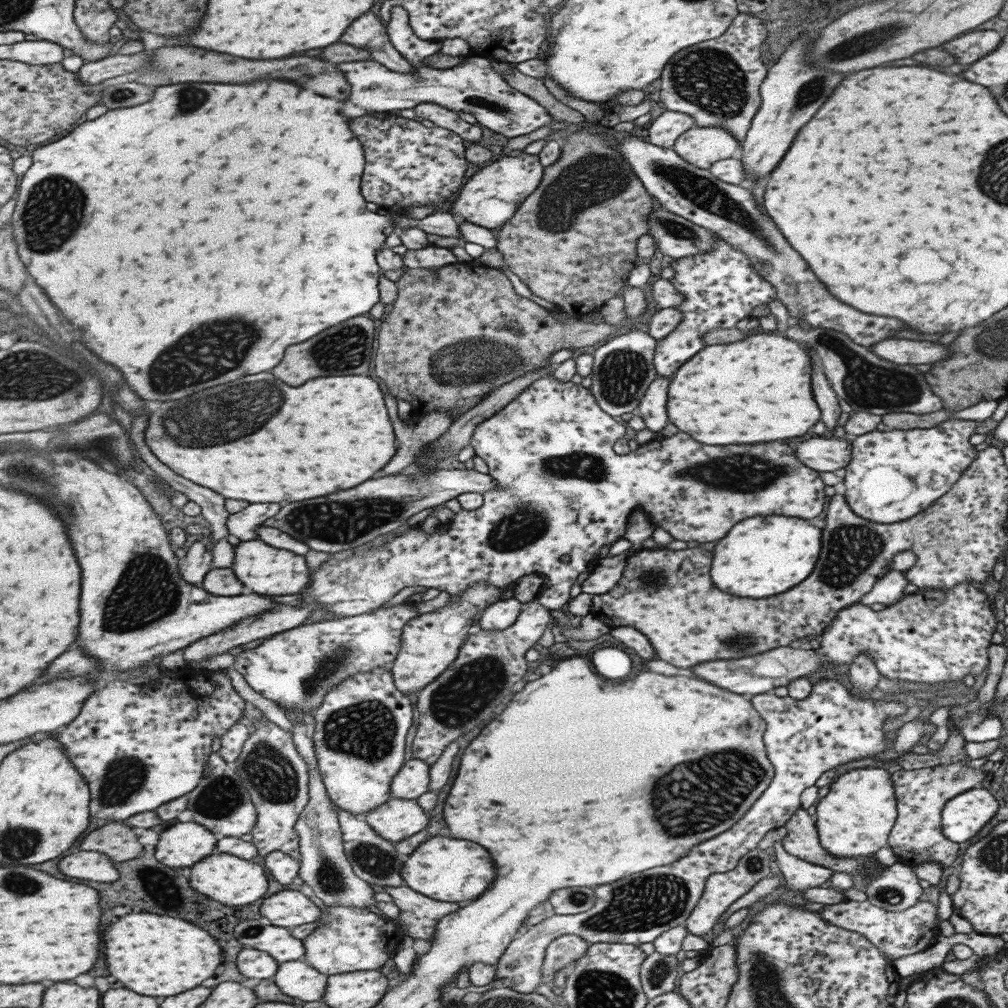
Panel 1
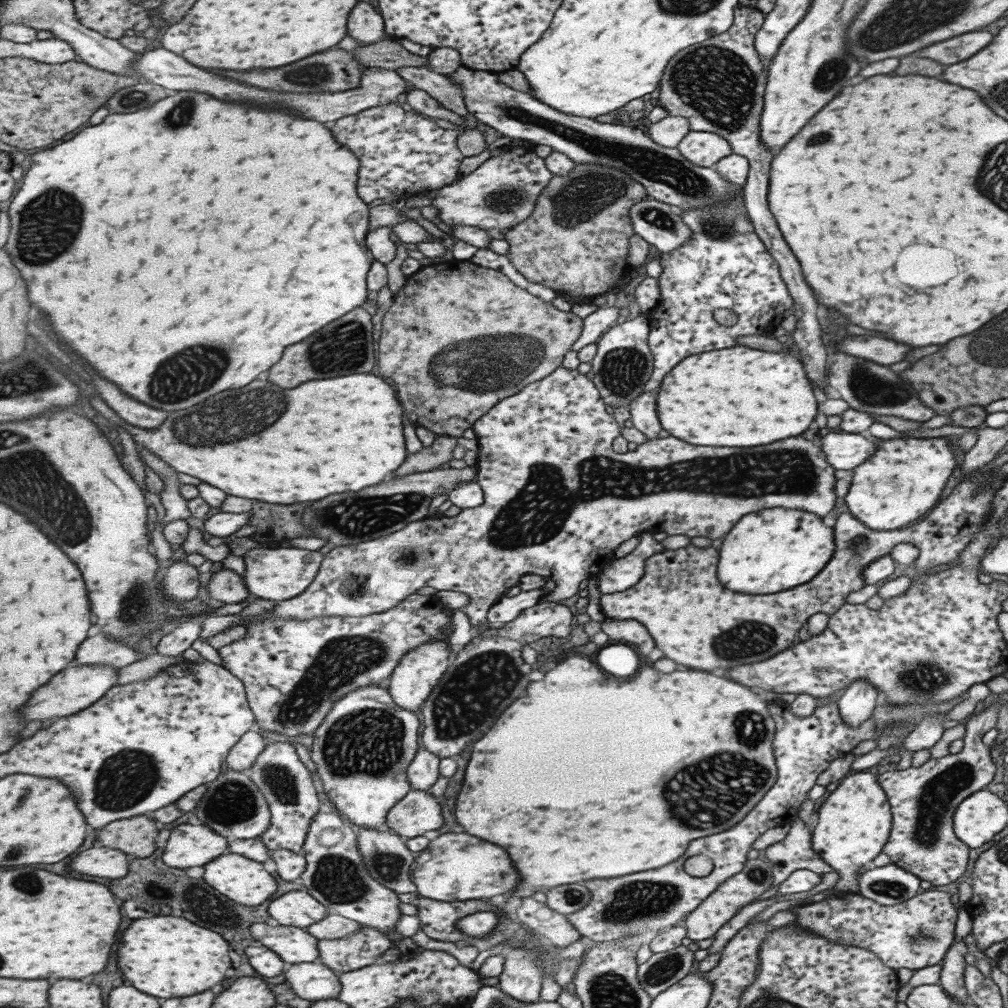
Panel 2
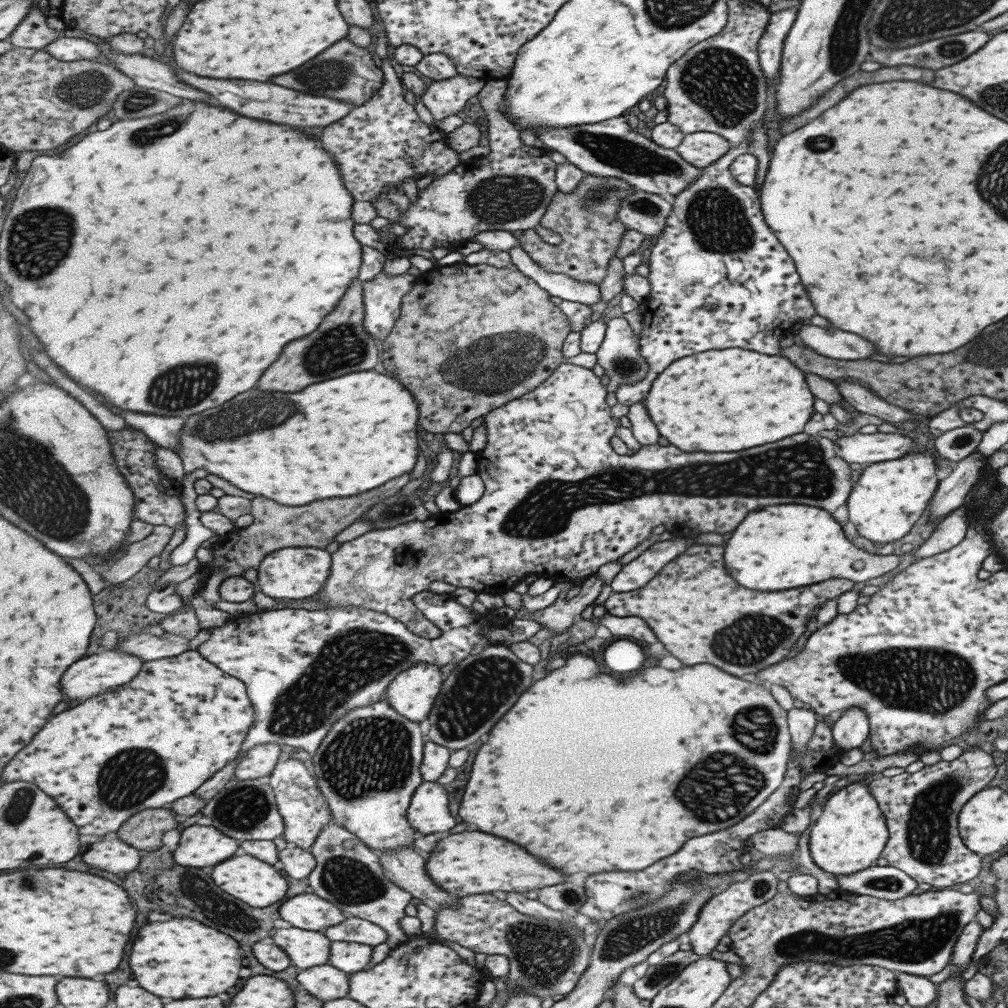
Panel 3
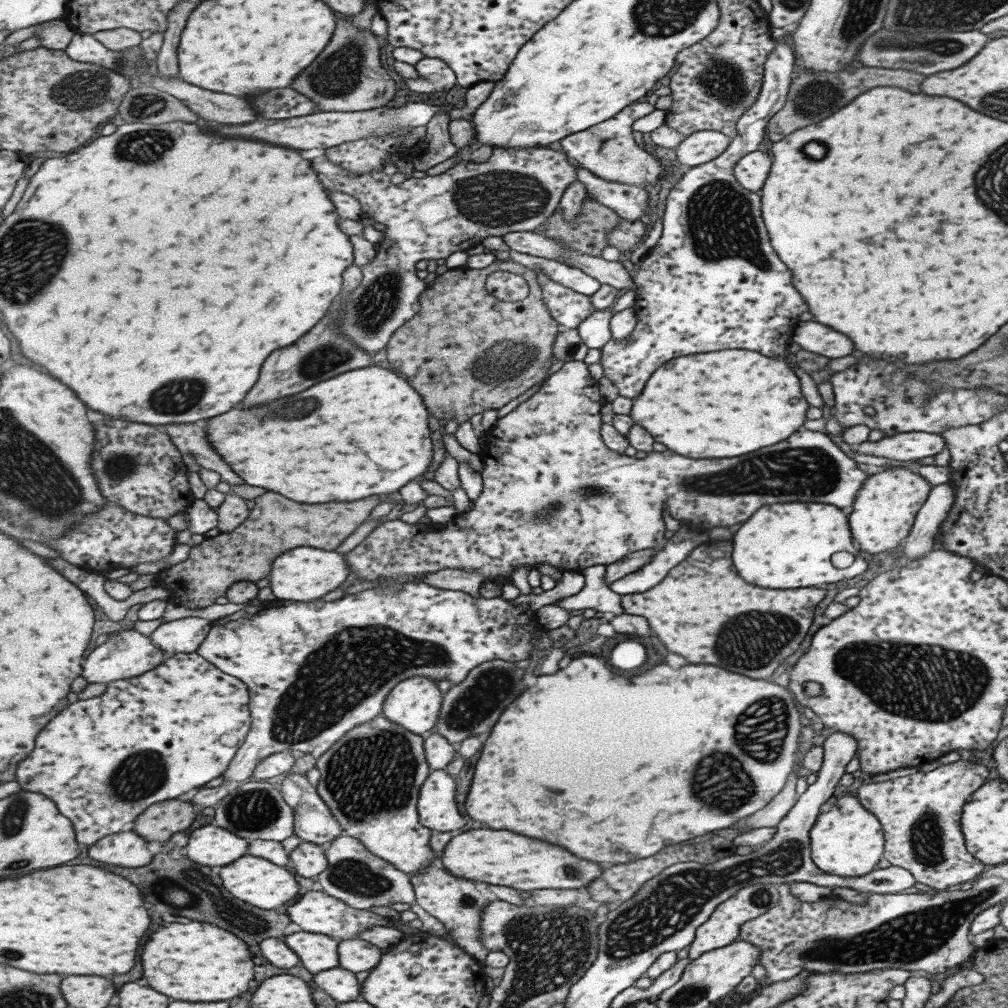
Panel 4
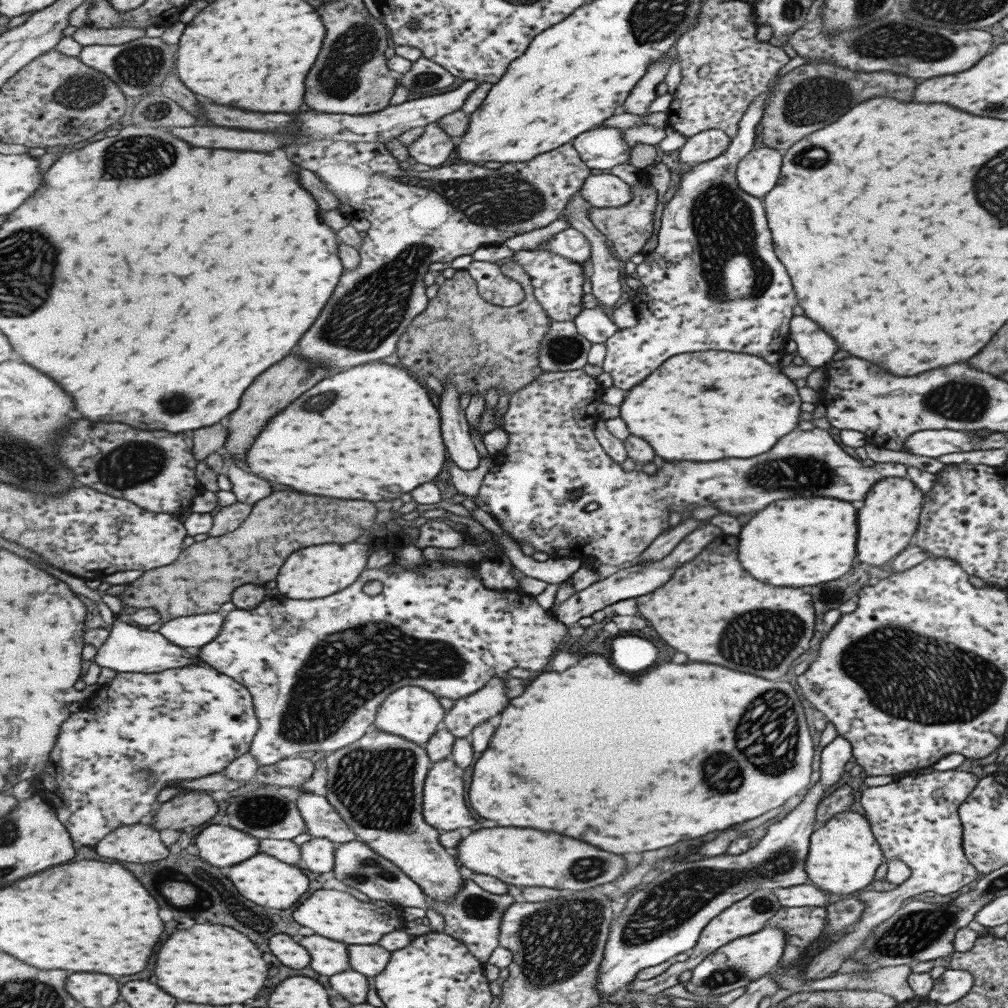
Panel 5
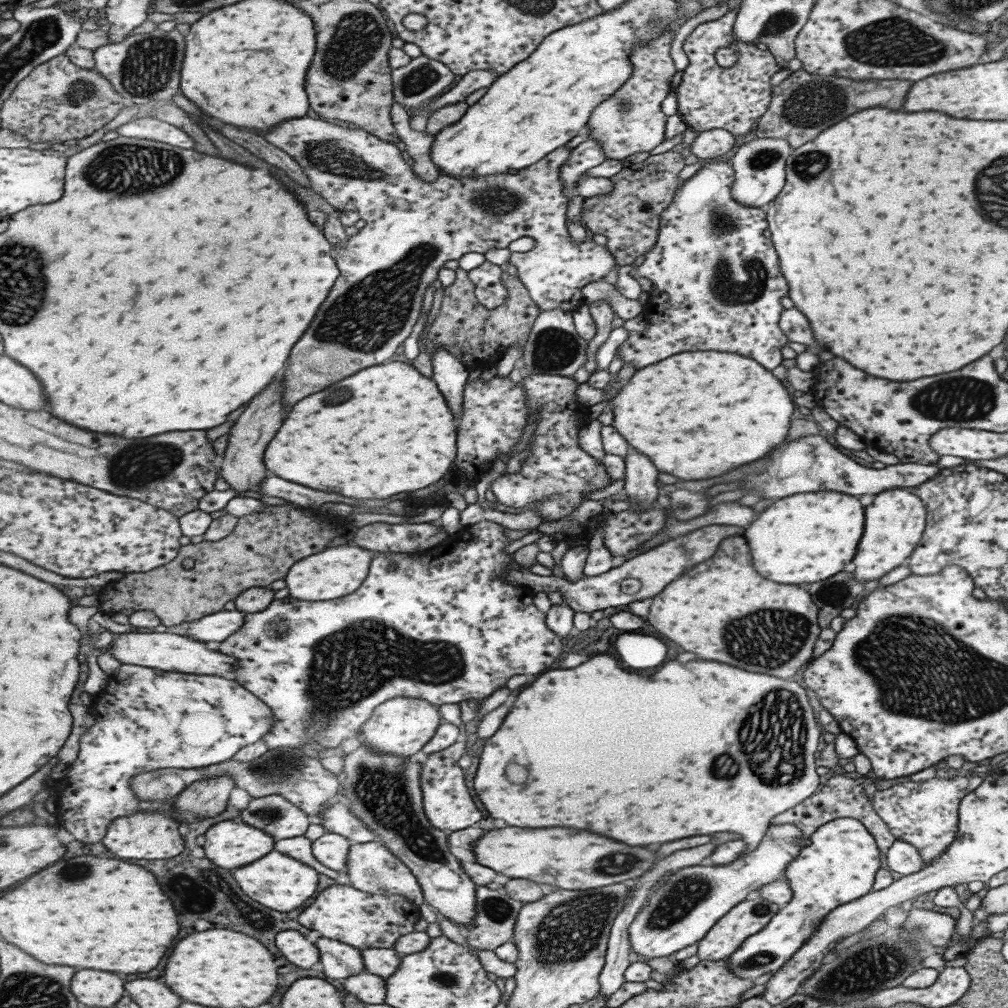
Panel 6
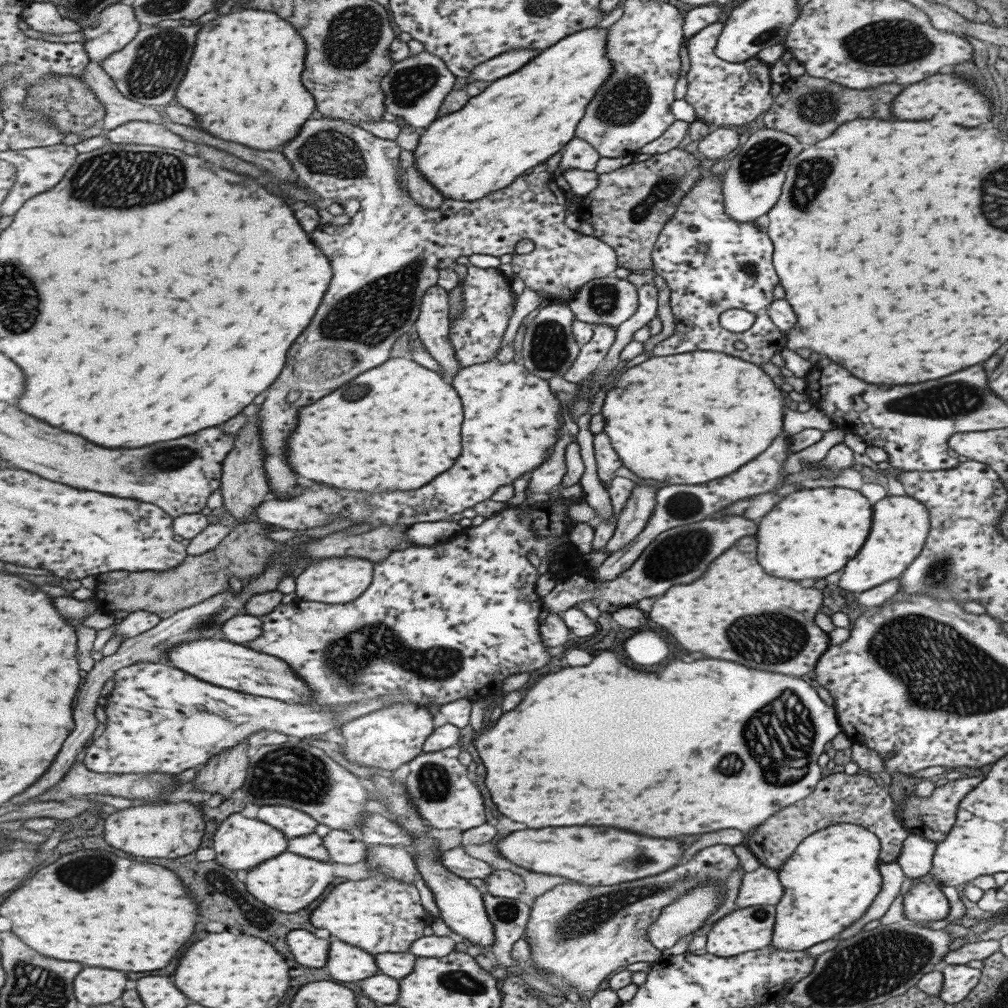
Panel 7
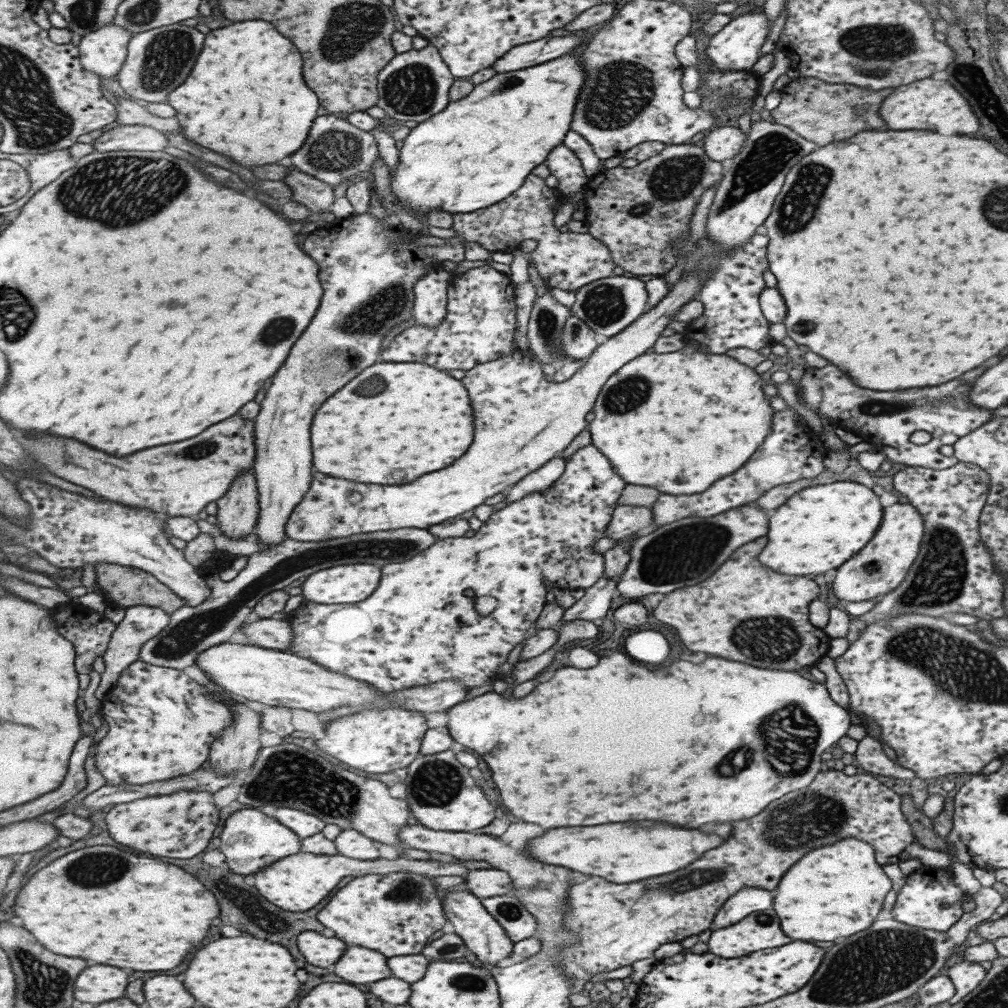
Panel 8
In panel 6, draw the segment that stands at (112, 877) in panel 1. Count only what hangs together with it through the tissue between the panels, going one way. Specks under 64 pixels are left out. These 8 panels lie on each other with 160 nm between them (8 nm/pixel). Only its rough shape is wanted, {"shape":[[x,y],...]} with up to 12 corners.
{"shape":[[141,810],[116,818],[102,844],[119,858],[167,860],[183,823]]}

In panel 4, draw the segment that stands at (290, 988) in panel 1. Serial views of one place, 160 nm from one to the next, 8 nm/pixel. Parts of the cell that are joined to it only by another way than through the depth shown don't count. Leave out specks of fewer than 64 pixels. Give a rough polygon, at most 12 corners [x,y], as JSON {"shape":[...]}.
{"shape":[[340,966],[317,973],[319,987],[341,1003],[356,1001],[362,986]]}

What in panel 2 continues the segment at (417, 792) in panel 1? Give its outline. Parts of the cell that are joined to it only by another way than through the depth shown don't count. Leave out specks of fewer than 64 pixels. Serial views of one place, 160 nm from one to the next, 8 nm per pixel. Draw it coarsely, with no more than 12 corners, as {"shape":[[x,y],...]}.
{"shape":[[419,750],[407,769],[412,790],[429,791],[442,777],[442,758]]}

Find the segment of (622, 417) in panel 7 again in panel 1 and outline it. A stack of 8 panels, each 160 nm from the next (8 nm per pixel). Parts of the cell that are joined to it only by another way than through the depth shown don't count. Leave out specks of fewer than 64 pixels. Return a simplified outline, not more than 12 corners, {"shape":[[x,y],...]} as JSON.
{"shape":[[761,331],[705,345],[667,418],[709,446],[803,436],[811,360]]}

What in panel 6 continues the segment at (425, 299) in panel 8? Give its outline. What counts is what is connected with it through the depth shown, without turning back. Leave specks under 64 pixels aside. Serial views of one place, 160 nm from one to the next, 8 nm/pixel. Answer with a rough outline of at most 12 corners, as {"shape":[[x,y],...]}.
{"shape":[[440,346],[433,354],[433,380],[455,418],[464,412],[470,367]]}

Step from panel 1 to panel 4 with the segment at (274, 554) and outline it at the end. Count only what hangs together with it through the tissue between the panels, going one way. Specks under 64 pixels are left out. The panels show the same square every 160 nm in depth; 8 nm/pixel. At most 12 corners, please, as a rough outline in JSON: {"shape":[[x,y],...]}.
{"shape":[[300,546],[277,557],[280,598],[323,598],[349,578],[346,554]]}

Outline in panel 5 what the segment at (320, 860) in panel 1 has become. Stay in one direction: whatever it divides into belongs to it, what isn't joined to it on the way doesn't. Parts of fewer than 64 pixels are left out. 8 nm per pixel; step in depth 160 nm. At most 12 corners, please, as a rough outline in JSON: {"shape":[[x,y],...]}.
{"shape":[[340,843],[334,876],[373,901],[428,912],[443,933],[444,916],[404,870],[368,843]]}

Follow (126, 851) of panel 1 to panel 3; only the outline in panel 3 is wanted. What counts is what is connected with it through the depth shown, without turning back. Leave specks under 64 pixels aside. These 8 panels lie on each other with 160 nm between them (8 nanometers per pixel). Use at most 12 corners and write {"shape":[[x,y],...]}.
{"shape":[[169,806],[134,814],[117,833],[143,852],[163,846],[182,819]]}

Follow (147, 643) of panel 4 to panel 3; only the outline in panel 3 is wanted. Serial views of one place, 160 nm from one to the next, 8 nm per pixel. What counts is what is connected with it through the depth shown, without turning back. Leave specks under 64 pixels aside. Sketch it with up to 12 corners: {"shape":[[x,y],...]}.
{"shape":[[113,647],[69,668],[64,698],[86,701],[127,685],[143,659]]}

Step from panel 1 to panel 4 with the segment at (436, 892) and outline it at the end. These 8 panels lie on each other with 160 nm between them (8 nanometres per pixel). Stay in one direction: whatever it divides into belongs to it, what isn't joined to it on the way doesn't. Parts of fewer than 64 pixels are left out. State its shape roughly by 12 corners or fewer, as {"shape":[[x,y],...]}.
{"shape":[[509,830],[458,832],[442,864],[520,891],[577,889],[597,862]]}

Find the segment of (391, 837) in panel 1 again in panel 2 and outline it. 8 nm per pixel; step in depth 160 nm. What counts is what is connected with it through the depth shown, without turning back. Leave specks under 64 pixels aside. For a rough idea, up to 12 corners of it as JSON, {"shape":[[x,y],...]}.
{"shape":[[411,790],[387,828],[415,838],[443,826],[437,797]]}

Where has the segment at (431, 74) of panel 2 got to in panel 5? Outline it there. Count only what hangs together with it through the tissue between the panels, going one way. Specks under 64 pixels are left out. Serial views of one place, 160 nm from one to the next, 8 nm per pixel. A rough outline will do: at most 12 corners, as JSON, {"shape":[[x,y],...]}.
{"shape":[[434,122],[409,146],[421,164],[441,167],[457,139]]}

